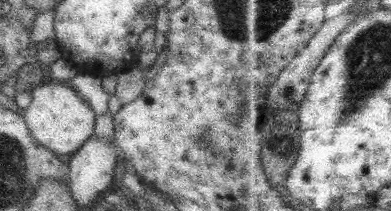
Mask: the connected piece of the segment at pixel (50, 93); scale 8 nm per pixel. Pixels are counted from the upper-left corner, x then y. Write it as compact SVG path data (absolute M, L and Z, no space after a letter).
M67 83L41 84L30 91L31 101L24 110L26 127L31 136L55 154L74 153L94 131L96 114Z

